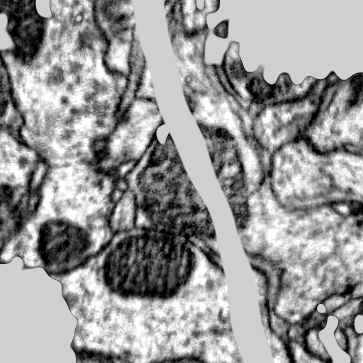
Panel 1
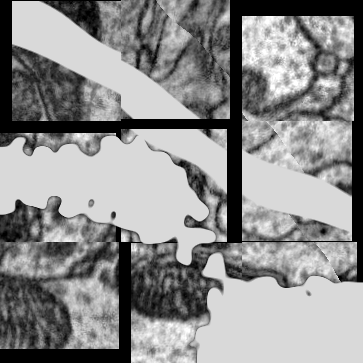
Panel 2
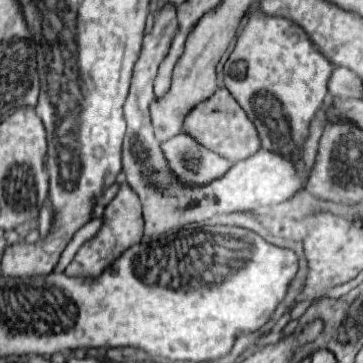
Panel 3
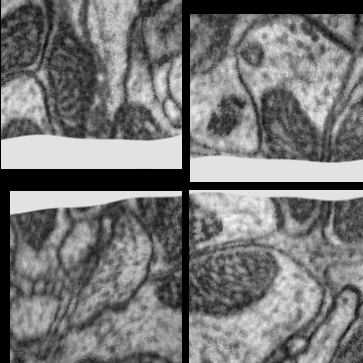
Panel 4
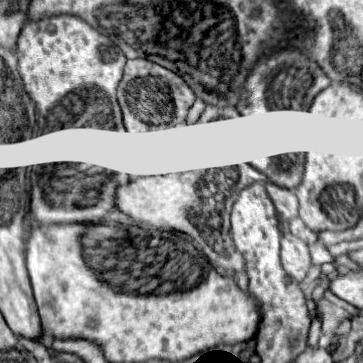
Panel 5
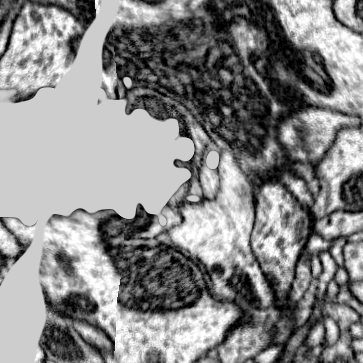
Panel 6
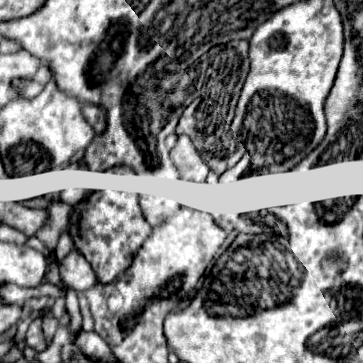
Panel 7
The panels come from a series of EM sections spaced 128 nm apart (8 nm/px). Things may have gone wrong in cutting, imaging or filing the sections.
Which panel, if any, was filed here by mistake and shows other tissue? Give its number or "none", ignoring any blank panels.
none

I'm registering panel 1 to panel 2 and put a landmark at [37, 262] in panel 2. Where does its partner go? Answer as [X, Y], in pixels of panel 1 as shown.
[35, 254]

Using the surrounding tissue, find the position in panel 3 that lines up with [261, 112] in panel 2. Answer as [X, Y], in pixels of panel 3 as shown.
[269, 123]

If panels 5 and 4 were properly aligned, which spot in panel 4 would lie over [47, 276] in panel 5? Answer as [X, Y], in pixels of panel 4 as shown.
[316, 289]

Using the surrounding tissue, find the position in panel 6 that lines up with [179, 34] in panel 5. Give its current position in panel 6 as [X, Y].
[194, 57]

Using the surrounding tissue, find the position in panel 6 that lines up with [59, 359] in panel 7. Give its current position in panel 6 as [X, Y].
[330, 347]

